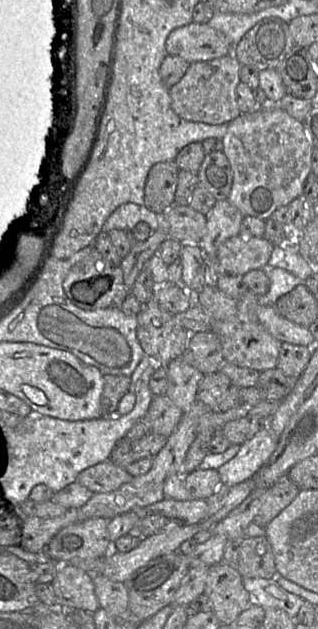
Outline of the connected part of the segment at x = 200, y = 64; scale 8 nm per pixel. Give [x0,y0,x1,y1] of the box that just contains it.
[169,54,241,125]

